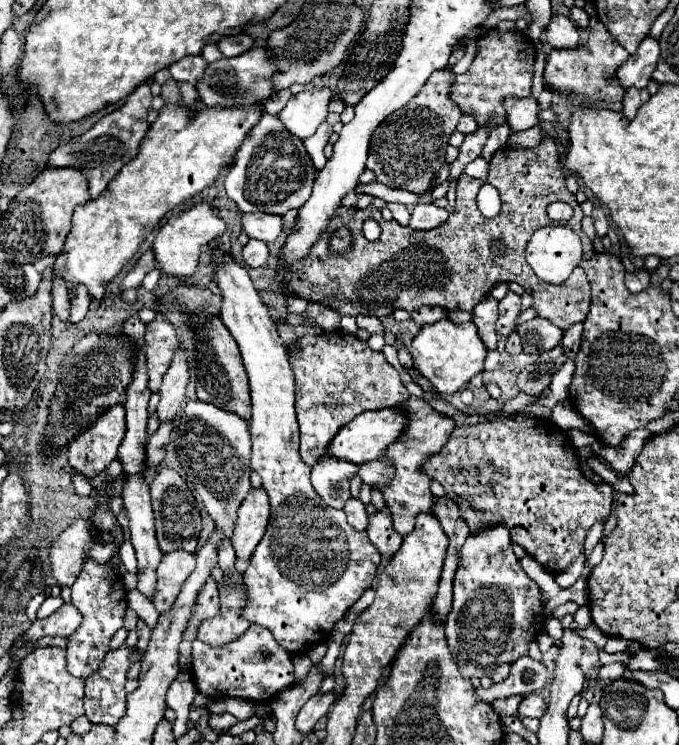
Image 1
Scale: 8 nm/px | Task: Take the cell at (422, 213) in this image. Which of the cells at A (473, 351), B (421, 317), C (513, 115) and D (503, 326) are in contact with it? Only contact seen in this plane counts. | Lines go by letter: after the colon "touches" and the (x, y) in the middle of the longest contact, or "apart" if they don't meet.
A: apart
B: apart
C: apart
D: apart

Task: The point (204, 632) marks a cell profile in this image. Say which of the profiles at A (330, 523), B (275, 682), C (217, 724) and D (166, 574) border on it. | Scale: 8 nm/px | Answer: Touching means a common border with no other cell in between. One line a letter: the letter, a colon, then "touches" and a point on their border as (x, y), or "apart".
A: touches (246, 600)
B: touches (223, 645)
C: apart
D: apart

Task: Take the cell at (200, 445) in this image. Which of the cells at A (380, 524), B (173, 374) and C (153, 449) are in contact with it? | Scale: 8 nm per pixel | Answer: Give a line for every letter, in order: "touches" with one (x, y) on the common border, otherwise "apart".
A: apart
B: touches (179, 411)
C: touches (173, 429)

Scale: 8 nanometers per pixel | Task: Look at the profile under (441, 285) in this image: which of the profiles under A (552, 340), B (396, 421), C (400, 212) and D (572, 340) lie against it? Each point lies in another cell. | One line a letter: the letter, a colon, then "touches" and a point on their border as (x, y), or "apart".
A: touches (551, 322)
B: apart
C: touches (399, 223)
D: touches (572, 324)

